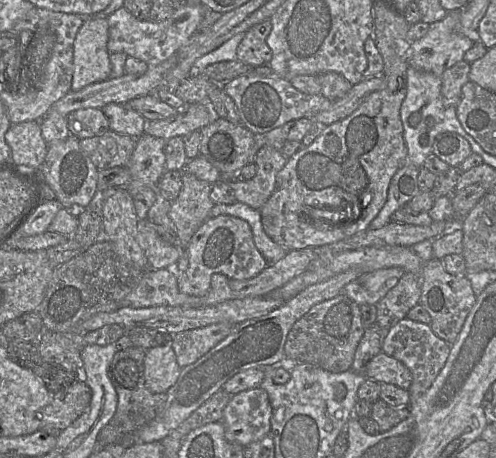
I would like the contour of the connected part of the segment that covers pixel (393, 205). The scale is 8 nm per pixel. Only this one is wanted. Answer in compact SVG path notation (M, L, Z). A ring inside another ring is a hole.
M408 162L395 173L389 185L387 201L371 222L371 229L380 229L387 225L397 210L405 207L421 192L418 186L419 171L420 168Z

